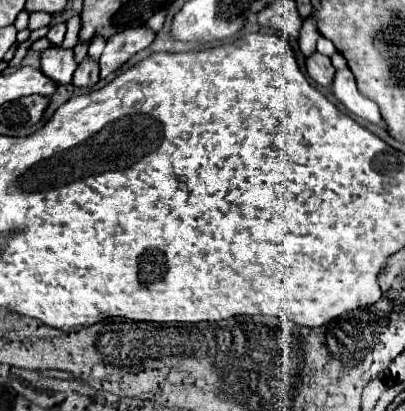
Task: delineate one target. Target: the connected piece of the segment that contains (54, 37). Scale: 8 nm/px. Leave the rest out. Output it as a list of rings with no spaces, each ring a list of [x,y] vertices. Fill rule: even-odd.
[[[54,24],[54,26],[50,26],[50,32],[46,34],[46,38],[50,40],[52,46],[56,46],[64,40],[64,34],[66,34],[66,24]]]

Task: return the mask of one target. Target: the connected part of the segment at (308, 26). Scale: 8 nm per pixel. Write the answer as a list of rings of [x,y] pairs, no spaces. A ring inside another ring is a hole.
[[[314,12],[312,16],[308,16],[302,24],[302,30],[300,30],[300,38],[298,38],[298,44],[300,44],[300,50],[304,56],[312,56],[316,54],[316,40],[320,38],[320,32],[316,28],[316,18],[314,18]]]

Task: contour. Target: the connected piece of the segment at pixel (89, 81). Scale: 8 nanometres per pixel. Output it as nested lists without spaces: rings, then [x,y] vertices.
[[[86,58],[74,72],[74,86],[80,88],[90,88],[94,84],[98,84],[100,80],[100,70],[98,70],[98,62]]]

